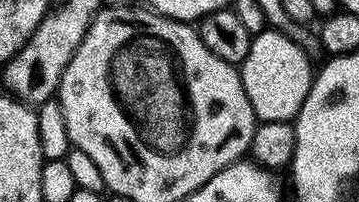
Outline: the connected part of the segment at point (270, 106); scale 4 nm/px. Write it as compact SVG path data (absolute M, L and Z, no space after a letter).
M267 27L251 36L248 55L242 60L240 72L248 103L252 103L252 111L259 122L293 122L310 90L310 65L311 58L303 52L301 44L276 29Z

